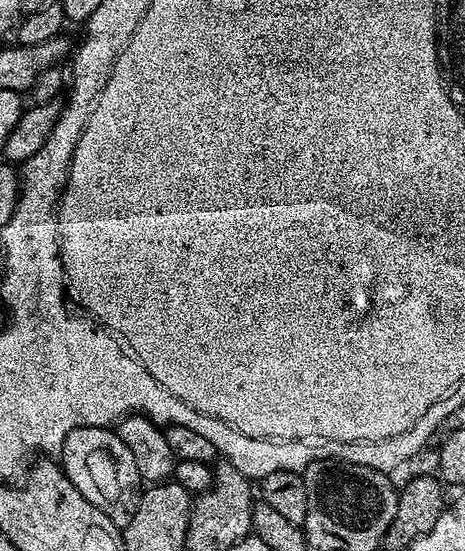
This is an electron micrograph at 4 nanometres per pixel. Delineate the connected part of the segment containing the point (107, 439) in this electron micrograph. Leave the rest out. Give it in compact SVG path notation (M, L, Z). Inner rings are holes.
M107 426L75 428L63 441L63 447L58 451L58 461L70 483L94 507L98 507L121 529L129 525L139 507L142 478L134 455L122 441L119 432Z

